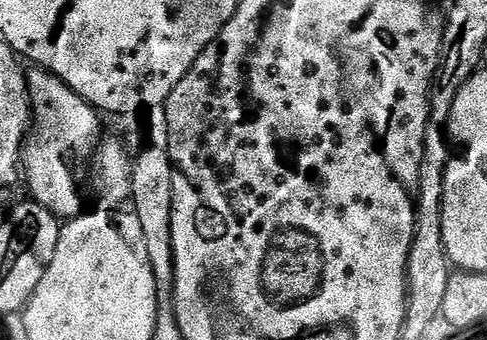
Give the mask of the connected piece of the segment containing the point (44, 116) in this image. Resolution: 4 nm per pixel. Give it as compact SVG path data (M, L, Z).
M41 67L31 68L26 73L26 89L30 92L30 111L32 114L32 128L26 135L26 144L22 146L21 172L24 174L24 185L30 188L29 196L38 205L45 207L52 216L59 219L78 217L84 211L82 205L82 177L78 168L89 162L98 152L103 140L102 121L97 109L93 109L87 101L72 87L68 87L60 78L47 73Z

